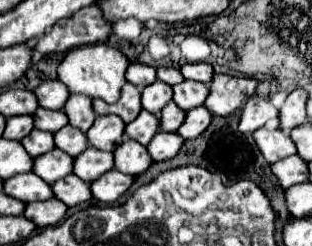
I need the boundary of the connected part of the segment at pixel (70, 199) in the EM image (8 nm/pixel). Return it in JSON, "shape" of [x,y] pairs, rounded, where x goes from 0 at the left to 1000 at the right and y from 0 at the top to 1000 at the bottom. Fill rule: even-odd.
{"shape":[[[221,711],[208,728],[189,728],[163,760],[170,760],[176,801],[208,817],[208,833],[221,833],[221,841],[266,825],[266,817],[285,817],[298,801],[285,744],[260,736],[247,711]]]}

